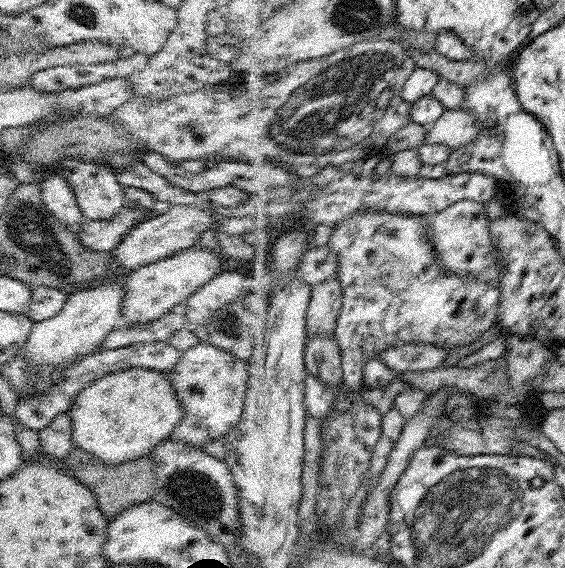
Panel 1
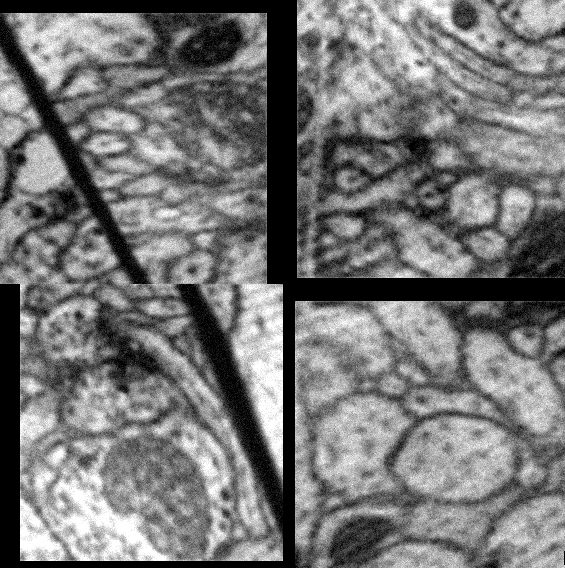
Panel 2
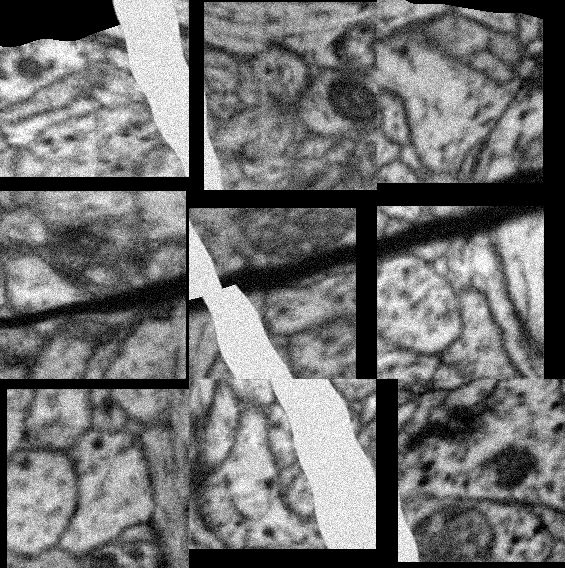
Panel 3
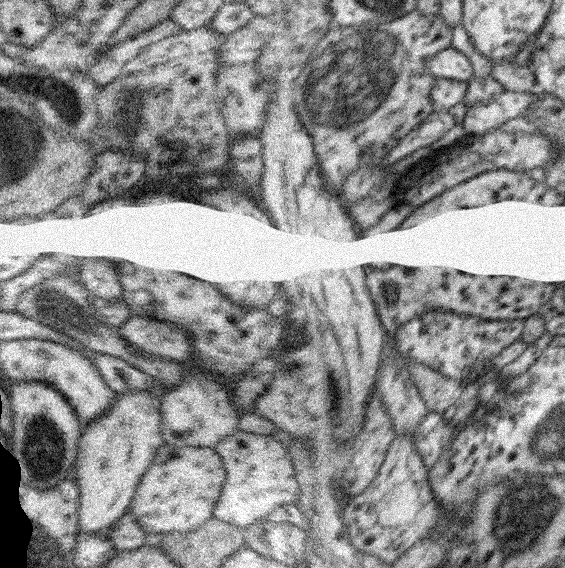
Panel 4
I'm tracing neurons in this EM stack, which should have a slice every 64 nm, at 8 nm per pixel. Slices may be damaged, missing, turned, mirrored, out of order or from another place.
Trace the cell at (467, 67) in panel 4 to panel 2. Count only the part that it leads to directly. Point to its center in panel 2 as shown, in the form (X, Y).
(111, 119)

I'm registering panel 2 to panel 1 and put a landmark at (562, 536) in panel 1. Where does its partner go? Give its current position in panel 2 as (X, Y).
(65, 520)

